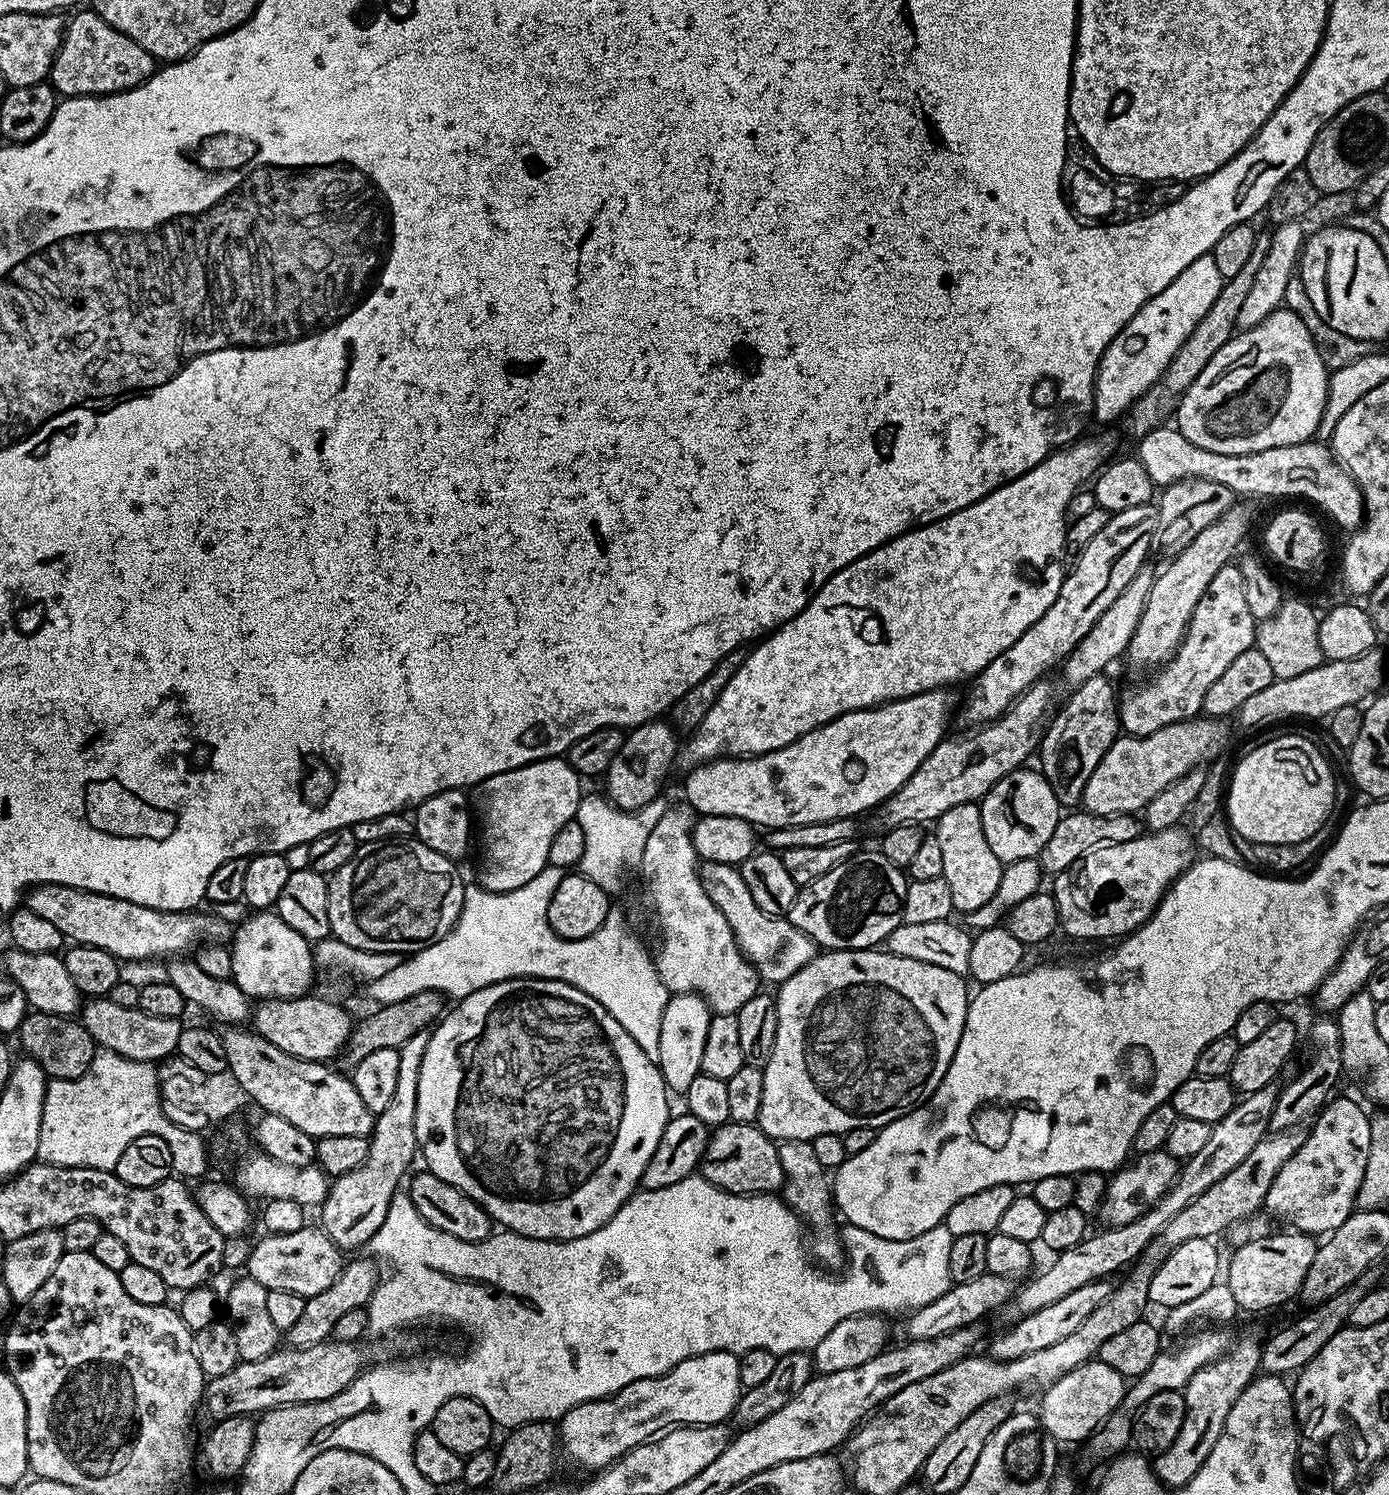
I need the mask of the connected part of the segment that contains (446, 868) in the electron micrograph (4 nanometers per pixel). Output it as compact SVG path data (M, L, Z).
M415 838L359 845L354 858L328 880L331 935L348 946L370 952L411 954L438 942L455 926L464 905L466 884L460 881L460 872L456 868L459 867L438 854L438 850L430 850L430 846Z

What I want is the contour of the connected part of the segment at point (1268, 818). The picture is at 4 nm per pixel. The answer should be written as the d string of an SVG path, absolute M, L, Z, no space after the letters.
M1280 736L1248 752L1230 772L1226 817L1239 839L1289 844L1321 831L1336 804L1336 780L1328 760L1304 736Z

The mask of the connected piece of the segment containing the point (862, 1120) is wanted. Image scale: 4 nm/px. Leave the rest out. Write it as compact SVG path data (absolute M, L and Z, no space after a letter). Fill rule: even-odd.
M859 948L853 952L847 950L824 950L812 959L798 974L794 974L785 984L779 985L775 993L776 1013L778 1014L778 1034L774 1034L774 1050L770 1054L770 1062L766 1062L764 1081L762 1082L762 1104L758 1126L772 1140L812 1141L818 1134L834 1134L849 1132L858 1126L870 1126L874 1129L885 1128L890 1122L902 1118L907 1112L923 1104L932 1091L942 1082L950 1062L954 1058L954 1050L958 1050L958 1042L962 1038L962 1030L968 1013L970 991L964 985L965 977L958 972L942 970L942 966L930 966L930 962L918 962L915 958L895 956L887 950Z

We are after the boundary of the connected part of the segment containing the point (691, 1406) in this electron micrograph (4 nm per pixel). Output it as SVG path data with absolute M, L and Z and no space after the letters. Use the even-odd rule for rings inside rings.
M707 1352L686 1358L660 1376L630 1382L611 1398L591 1400L574 1406L558 1421L562 1452L587 1470L599 1470L639 1444L673 1426L724 1424L735 1413L742 1391L738 1378L740 1361L735 1352Z

